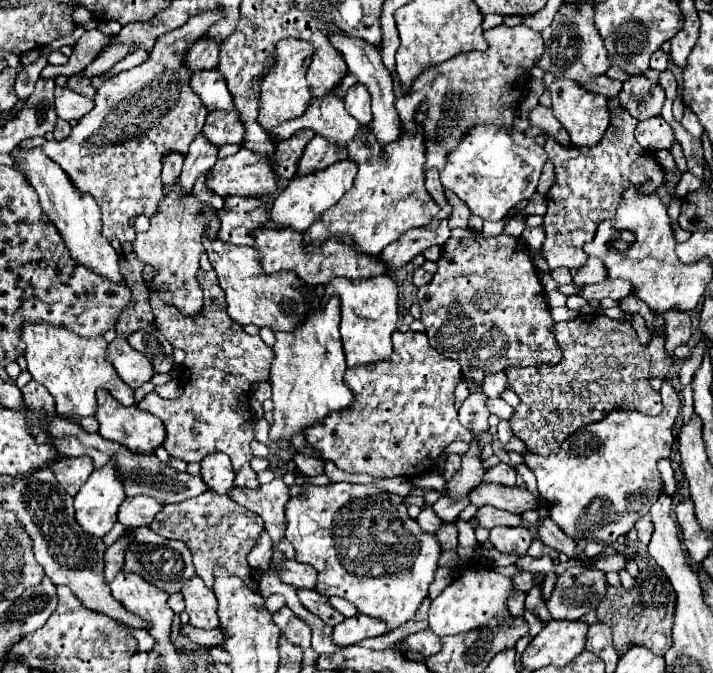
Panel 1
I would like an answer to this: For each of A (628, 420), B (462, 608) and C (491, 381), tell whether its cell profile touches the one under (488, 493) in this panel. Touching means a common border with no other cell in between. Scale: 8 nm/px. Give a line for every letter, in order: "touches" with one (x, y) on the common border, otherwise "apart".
A: touches (545, 500)
B: apart
C: apart

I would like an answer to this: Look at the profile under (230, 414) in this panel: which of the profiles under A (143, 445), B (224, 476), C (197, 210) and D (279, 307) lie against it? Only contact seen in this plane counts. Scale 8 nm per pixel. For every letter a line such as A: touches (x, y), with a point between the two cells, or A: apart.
A: touches (155, 416)
B: touches (230, 461)
C: touches (177, 307)
D: touches (225, 300)

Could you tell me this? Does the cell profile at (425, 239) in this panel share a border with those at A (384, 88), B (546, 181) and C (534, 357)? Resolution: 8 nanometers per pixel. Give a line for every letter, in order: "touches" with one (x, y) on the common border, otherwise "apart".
A: apart
B: apart
C: touches (447, 239)

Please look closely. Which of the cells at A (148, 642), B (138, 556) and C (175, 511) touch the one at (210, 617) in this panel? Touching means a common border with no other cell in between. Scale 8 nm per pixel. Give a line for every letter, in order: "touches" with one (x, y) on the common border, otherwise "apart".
A: apart
B: touches (187, 580)
C: touches (203, 581)

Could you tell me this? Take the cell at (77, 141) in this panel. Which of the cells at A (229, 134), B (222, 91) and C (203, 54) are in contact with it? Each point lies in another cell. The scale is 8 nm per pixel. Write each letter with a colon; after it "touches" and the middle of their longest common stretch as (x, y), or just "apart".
A: touches (204, 122)
B: touches (196, 93)
C: touches (187, 53)

